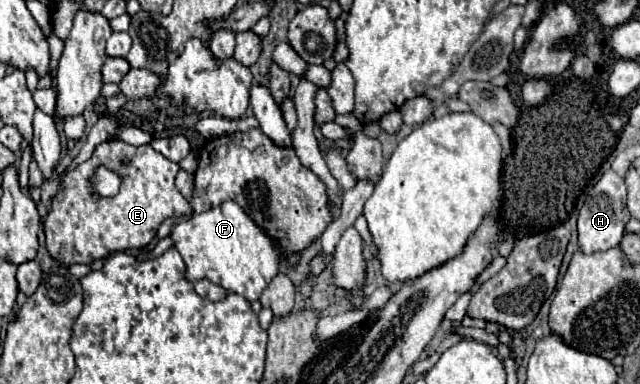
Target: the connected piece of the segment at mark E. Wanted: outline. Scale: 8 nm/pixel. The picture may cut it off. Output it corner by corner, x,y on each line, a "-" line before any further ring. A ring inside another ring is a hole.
116,138
98,144
90,160
66,174
64,190
56,194
52,208
48,210
44,232
50,256
60,260
64,266
92,264
94,260
108,258
114,252
146,246
150,240
154,240
158,226
166,218
182,218
192,214
188,200
174,186
178,170
178,162
168,160
150,144
132,146
-
100,164
112,172
120,172
120,194
100,198
90,190
90,176
94,176

